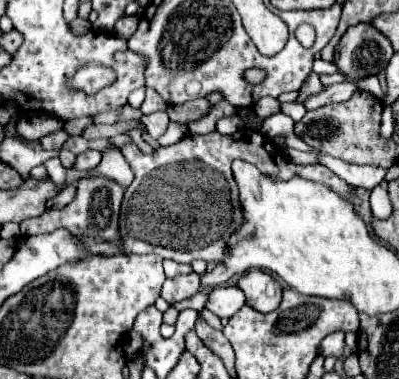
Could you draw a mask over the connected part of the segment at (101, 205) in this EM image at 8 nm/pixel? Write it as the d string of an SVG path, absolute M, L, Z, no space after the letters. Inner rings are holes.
M83 178L77 184L75 200L63 210L45 210L43 216L29 218L21 222L21 236L47 234L57 228L69 230L89 254L119 254L121 236L119 236L119 210L125 188L107 180L107 178Z

